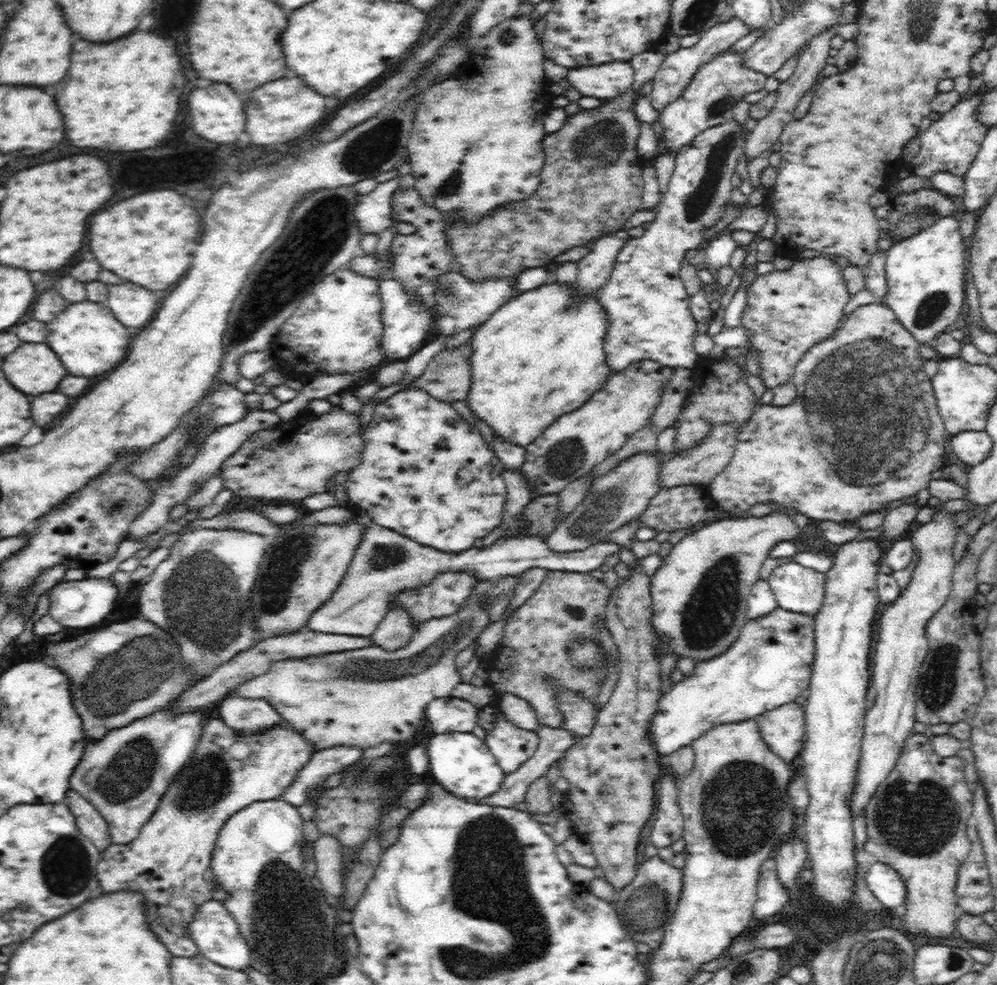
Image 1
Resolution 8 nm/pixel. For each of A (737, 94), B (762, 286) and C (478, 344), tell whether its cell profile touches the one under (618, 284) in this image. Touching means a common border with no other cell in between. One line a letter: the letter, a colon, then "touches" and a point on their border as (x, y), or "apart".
A: touches (699, 133)
B: apart
C: touches (604, 334)

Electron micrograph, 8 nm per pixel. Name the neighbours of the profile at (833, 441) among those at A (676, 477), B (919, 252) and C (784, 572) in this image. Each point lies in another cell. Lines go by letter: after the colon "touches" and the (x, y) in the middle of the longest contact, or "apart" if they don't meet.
A: touches (729, 461)
B: touches (899, 322)
C: apart

